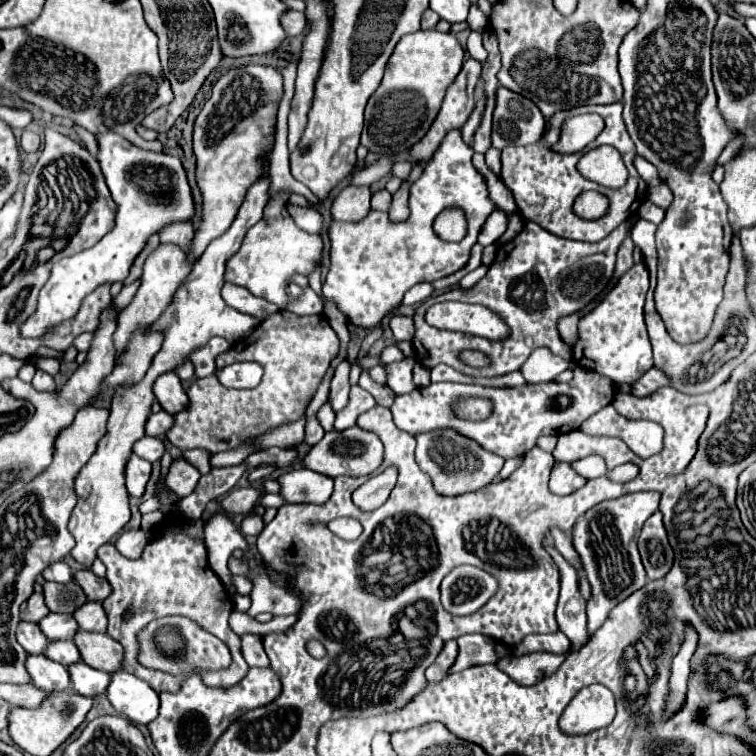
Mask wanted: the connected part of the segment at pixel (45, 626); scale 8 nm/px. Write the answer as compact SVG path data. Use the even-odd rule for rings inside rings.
M48 613L40 621L40 629L42 629L42 633L50 641L66 641L66 639L72 639L76 635L78 623L74 621L72 615L66 615L66 613Z

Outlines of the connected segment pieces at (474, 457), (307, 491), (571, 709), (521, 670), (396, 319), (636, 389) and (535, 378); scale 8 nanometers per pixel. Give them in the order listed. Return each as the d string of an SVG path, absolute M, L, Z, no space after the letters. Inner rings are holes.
M444 429L438 433L424 433L422 437L416 437L418 447L416 447L416 463L418 467L432 479L434 489L440 495L462 495L470 491L478 491L486 487L490 481L494 481L504 465L504 459L486 453L480 445L474 445L474 441L466 437L458 437L458 433Z
M307 468L286 471L278 481L288 503L326 503L334 487L334 479Z
M592 684L580 690L559 719L559 727L568 735L584 735L606 727L616 715L614 695L604 685Z
M532 653L524 657L506 655L498 661L498 667L520 685L536 685L538 681L550 677L564 659L566 655L554 653Z
M394 315L390 319L390 327L396 335L396 341L412 341L414 337L414 319L404 315Z
M652 367L650 371L646 371L646 373L640 377L638 383L632 385L632 393L638 395L638 397L642 397L642 395L650 395L650 393L654 393L654 391L658 391L660 387L666 387L666 385L670 385L670 377L668 377L662 369Z
M536 349L520 371L528 383L540 383L540 381L556 379L566 369L568 369L566 359L550 353L548 349Z

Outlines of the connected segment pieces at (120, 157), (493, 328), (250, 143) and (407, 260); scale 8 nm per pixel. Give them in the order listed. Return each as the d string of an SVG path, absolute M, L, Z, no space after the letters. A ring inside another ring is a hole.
M116 133L98 135L98 145L98 161L104 171L112 199L118 205L114 219L116 225L94 247L66 257L54 265L52 277L46 281L38 295L36 311L20 327L22 337L40 339L62 321L72 319L78 313L84 297L90 295L98 285L112 285L128 277L136 255L144 249L150 235L160 233L170 223L192 221L192 217L196 215L192 189L178 157L144 151Z
M446 301L436 303L426 313L428 325L434 325L438 329L450 329L450 331L462 331L470 335L480 335L486 339L502 339L506 337L508 327L500 317L482 307L482 305L470 305L460 301Z
M266 65L230 69L214 83L212 97L198 113L192 133L196 179L204 197L204 215L202 225L194 235L194 249L188 253L190 259L198 259L206 245L230 227L246 191L262 177L262 163L274 149L276 111L282 95L282 73Z
M460 131L448 133L434 153L434 157L426 163L420 179L410 189L410 217L406 223L390 223L388 213L382 211L370 211L370 215L358 223L342 223L332 221L330 227L330 273L326 275L322 283L322 295L324 299L336 303L340 313L346 315L346 319L352 325L358 327L376 327L386 315L394 313L394 307L400 305L402 295L416 283L422 281L436 281L446 275L456 273L462 269L470 259L470 249L476 243L476 237L486 221L486 217L494 211L494 203L488 199L486 183L482 181L482 175L472 165L472 147L462 141ZM448 205L460 205L468 215L468 233L458 243L446 243L432 231L434 217L446 209Z

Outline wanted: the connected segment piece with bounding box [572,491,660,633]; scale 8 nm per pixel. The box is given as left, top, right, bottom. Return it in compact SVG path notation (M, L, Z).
M644 491L630 493L618 499L608 499L592 509L588 509L580 521L574 525L574 545L582 557L582 565L586 569L586 579L592 585L592 597L588 599L588 629L594 633L608 617L608 613L624 601L630 593L646 585L646 571L640 561L640 553L636 547L638 533L644 521L658 511L660 493Z

